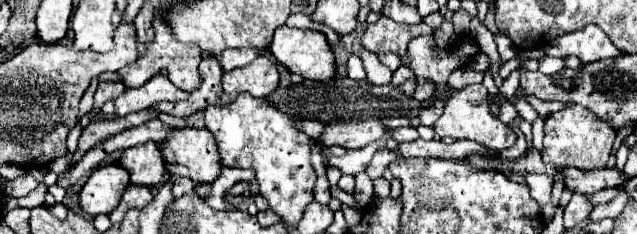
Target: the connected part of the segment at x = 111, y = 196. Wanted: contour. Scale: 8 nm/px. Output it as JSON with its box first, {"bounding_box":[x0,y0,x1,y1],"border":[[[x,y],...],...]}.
{"bounding_box":[78,165,130,217],"border":[[[120,165],[100,167],[90,175],[90,179],[80,191],[80,201],[78,201],[80,209],[92,217],[110,215],[118,207],[128,185],[130,185],[130,175],[124,167]]]}

